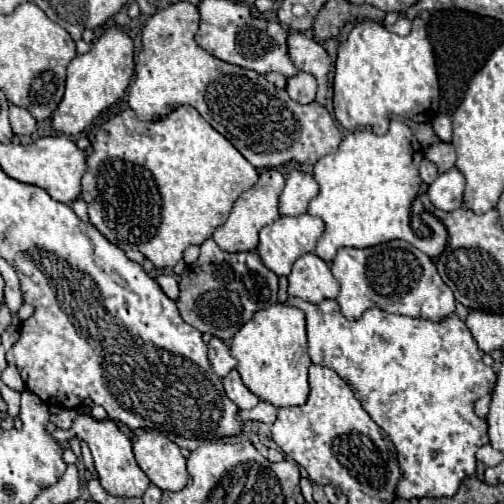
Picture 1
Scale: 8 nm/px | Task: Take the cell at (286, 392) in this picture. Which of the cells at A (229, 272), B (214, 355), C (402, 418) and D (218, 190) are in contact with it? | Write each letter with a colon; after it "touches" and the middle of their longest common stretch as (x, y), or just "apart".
A: touches (251, 317)
B: touches (232, 355)
C: touches (305, 327)
D: apart

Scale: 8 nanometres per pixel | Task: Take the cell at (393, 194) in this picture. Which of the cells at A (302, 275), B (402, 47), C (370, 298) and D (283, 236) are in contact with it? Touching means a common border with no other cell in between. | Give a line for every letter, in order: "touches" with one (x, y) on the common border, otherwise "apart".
A: touches (321, 258)
B: touches (363, 127)
C: touches (382, 243)
D: touches (323, 230)

